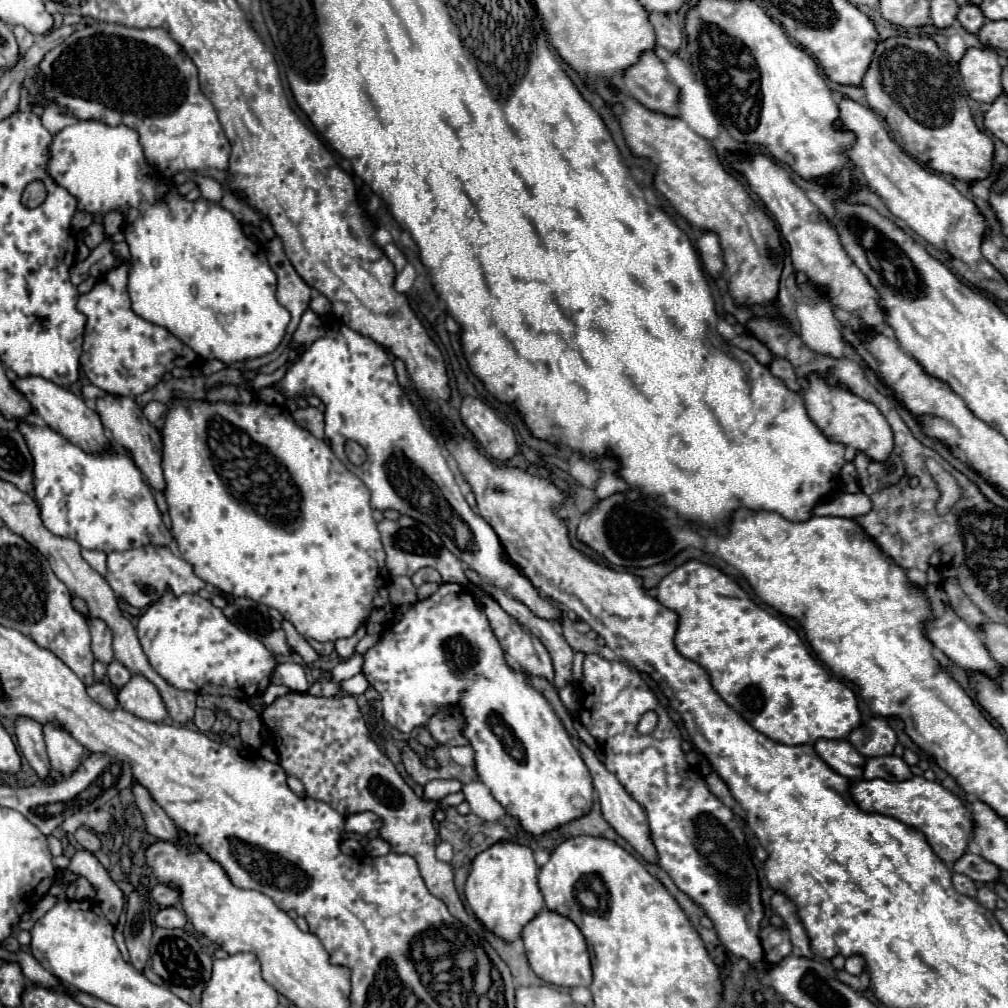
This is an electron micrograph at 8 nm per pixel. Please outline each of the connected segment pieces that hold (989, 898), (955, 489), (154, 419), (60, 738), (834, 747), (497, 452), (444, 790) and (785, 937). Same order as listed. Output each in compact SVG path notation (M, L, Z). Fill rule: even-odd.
M981 888L979 894L977 894L977 900L981 906L989 908L989 910L995 910L995 900L997 900L997 894L991 890L991 888Z
M929 458L929 460L927 460L927 468L929 468L929 472L933 474L933 478L935 478L935 482L937 482L939 490L941 490L941 500L939 500L939 504L937 504L937 510L939 510L941 514L945 514L945 512L953 506L953 502L959 500L961 488L957 486L955 478L953 478L949 472L945 472L935 460Z
M151 401L143 408L143 416L145 416L153 426L159 426L159 424L161 424L161 418L163 418L165 412L167 412L167 406L157 401Z
M57 720L43 724L43 736L51 768L63 776L69 776L73 770L77 770L85 748Z
M817 740L815 752L841 776L851 778L851 780L863 776L867 758L859 756L859 752L855 752L855 748L851 748L851 742L847 742L847 740Z
M465 396L461 404L461 420L473 432L477 442L497 460L509 460L517 452L517 440L497 412L479 398Z
M429 780L423 786L423 800L441 800L459 790L461 790L459 780Z
M767 926L761 930L761 944L765 950L767 962L781 962L785 956L793 952L793 944L789 940L789 934L783 928Z

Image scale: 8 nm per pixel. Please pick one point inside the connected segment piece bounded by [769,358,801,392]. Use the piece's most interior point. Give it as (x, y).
(779, 367)

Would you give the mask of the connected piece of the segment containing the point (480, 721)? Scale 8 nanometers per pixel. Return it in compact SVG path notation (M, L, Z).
M443 582L439 586L439 590L435 594L431 594L429 598L425 600L419 600L417 604L413 604L405 614L403 618L399 618L397 622L393 622L391 628L385 628L381 632L381 638L377 640L377 644L373 648L369 648L363 656L363 676L367 678L367 682L379 692L381 696L381 716L385 722L389 722L393 728L397 728L399 732L403 734L411 734L415 730L419 730L421 726L425 726L431 716L435 716L435 712L443 710L443 708L459 708L459 712L463 714L465 718L465 726L463 726L463 736L467 736L469 740L469 746L473 748L475 752L475 770L477 770L477 776L479 780L491 790L491 794L495 796L495 800L507 810L507 814L519 818L523 830L531 832L531 834L543 834L547 830L553 830L561 824L567 824L583 814L589 812L591 804L593 804L593 782L591 782L591 776L589 776L589 770L585 766L585 762L581 760L577 748L571 744L571 738L569 734L565 732L559 716L553 712L553 708L549 706L549 702L543 698L543 694L539 690L535 690L533 686L529 686L525 674L521 670L513 670L507 662L505 662L505 652L487 620L487 616L483 614L483 610L479 608L475 596L461 584L451 584L451 582Z

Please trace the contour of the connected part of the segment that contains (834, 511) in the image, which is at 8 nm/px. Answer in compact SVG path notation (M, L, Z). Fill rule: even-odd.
M855 492L855 494L843 494L829 502L817 504L813 508L813 514L815 516L843 516L843 518L851 516L851 518L855 518L869 510L871 510L869 496L865 496L863 492Z

